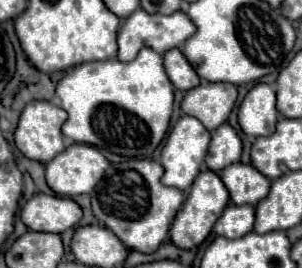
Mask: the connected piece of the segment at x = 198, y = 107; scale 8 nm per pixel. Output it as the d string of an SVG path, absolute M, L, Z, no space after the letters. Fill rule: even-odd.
M201 83L185 93L181 109L199 119L207 131L215 131L227 121L237 101L237 87L231 83Z

